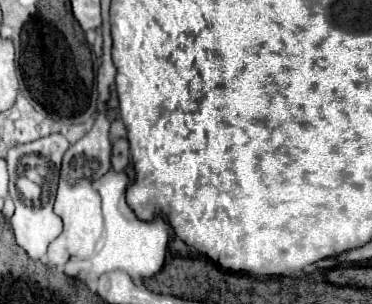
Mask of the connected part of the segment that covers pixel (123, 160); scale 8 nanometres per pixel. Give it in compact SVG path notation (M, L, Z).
M118 139L112 145L112 169L114 171L124 171L126 165L128 165L128 141Z

